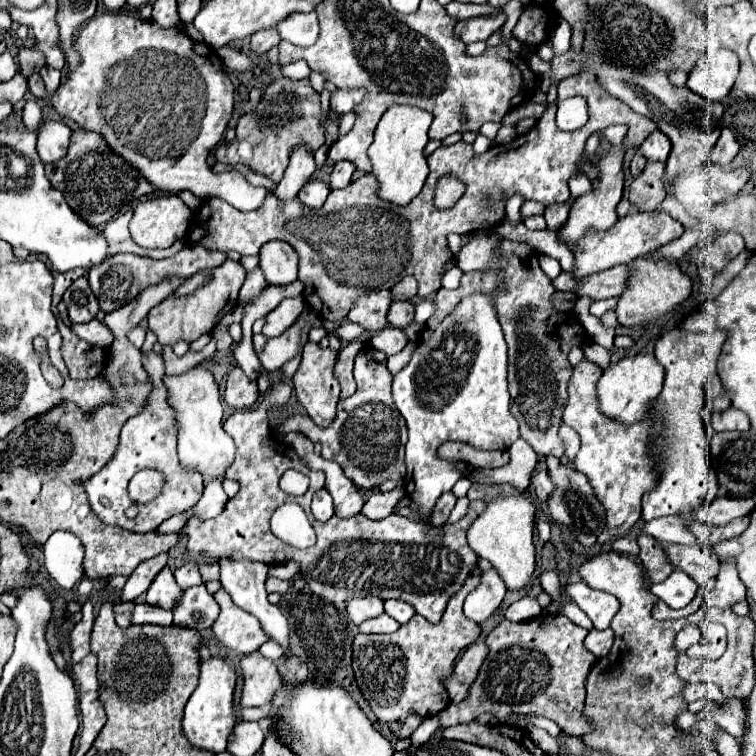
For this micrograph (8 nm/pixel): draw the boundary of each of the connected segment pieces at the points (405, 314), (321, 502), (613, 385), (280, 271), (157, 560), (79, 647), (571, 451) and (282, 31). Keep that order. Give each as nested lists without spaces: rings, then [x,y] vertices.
[[[393,301],[387,313],[387,321],[393,327],[407,327],[409,323],[413,323],[413,313],[415,313],[415,305],[411,301]]]
[[[321,489],[321,491],[315,493],[313,503],[311,503],[311,513],[313,513],[313,517],[315,517],[317,521],[321,521],[321,523],[325,523],[325,521],[329,521],[329,519],[333,517],[331,495],[329,495],[325,489]]]
[[[639,353],[635,357],[625,357],[619,363],[603,371],[597,381],[597,407],[603,415],[617,419],[625,425],[633,425],[643,419],[647,405],[659,397],[663,387],[663,369],[659,367],[653,353]]]
[[[269,241],[261,247],[259,265],[269,285],[289,285],[297,281],[299,255],[285,241]]]
[[[161,553],[157,557],[151,557],[151,559],[145,559],[143,563],[139,563],[139,567],[129,575],[129,581],[127,585],[123,587],[123,593],[121,593],[121,602],[134,601],[137,597],[147,591],[149,585],[153,583],[155,575],[167,565],[167,555]]]
[[[85,601],[81,607],[81,613],[83,613],[83,619],[73,627],[73,631],[69,635],[69,647],[71,647],[71,661],[73,663],[78,663],[91,651],[89,633],[93,627],[93,603]]]
[[[561,423],[561,427],[559,427],[559,439],[565,445],[565,455],[569,457],[569,461],[573,461],[575,453],[579,451],[579,435],[575,435],[575,431],[571,431],[569,425]]]
[[[313,11],[311,13],[291,13],[277,23],[277,31],[281,39],[293,45],[307,47],[315,43],[315,39],[319,37],[319,21]]]

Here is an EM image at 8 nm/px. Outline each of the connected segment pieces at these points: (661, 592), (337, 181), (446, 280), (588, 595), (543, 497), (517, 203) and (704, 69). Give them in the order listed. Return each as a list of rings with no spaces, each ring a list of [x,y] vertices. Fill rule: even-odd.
[[[673,571],[665,581],[651,585],[649,589],[655,597],[663,599],[671,609],[681,609],[693,601],[697,595],[697,583],[683,571]]]
[[[347,161],[335,163],[333,173],[331,173],[331,183],[329,183],[331,189],[343,189],[343,187],[347,187],[351,183],[353,171],[355,171],[355,167],[351,163],[347,163]]]
[[[453,265],[453,267],[449,267],[449,269],[445,271],[445,275],[443,275],[443,279],[441,279],[441,285],[443,285],[445,289],[455,289],[457,283],[461,281],[461,277],[463,277],[463,271],[461,271],[457,265]]]
[[[577,581],[577,583],[567,583],[565,585],[567,597],[581,607],[593,621],[595,629],[609,629],[613,615],[619,611],[619,601],[603,591],[595,591],[587,587],[587,583]]]
[[[537,467],[531,475],[531,485],[533,485],[533,495],[537,501],[543,505],[547,501],[547,495],[551,493],[551,479],[543,467]]]
[[[515,194],[507,200],[505,207],[506,217],[512,223],[519,223],[523,221],[520,215],[520,208],[524,201],[525,198],[519,194]]]
[[[729,49],[707,51],[689,71],[687,89],[703,95],[711,103],[729,95],[739,73],[739,57]]]

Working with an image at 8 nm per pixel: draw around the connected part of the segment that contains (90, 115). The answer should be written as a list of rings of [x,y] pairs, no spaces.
[[[107,12],[94,16],[84,26],[75,39],[75,49],[81,57],[81,65],[65,77],[57,91],[45,91],[37,73],[29,77],[29,89],[37,99],[43,99],[59,115],[77,121],[87,131],[101,133],[107,129],[107,143],[131,161],[131,165],[135,165],[159,191],[177,193],[189,189],[201,199],[207,195],[225,199],[239,211],[253,211],[263,203],[269,193],[265,187],[247,183],[247,179],[237,171],[219,175],[211,171],[205,161],[209,149],[213,149],[213,145],[223,137],[235,103],[235,87],[223,71],[219,55],[211,47],[193,41],[181,29],[165,29],[155,21],[143,21],[122,12]]]

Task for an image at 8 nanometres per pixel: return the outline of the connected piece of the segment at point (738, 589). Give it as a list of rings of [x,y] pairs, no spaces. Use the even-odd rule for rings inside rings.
[[[728,558],[721,565],[717,583],[719,583],[719,589],[705,593],[705,603],[717,605],[717,607],[731,607],[733,603],[745,599],[745,587],[739,579],[734,559]]]

